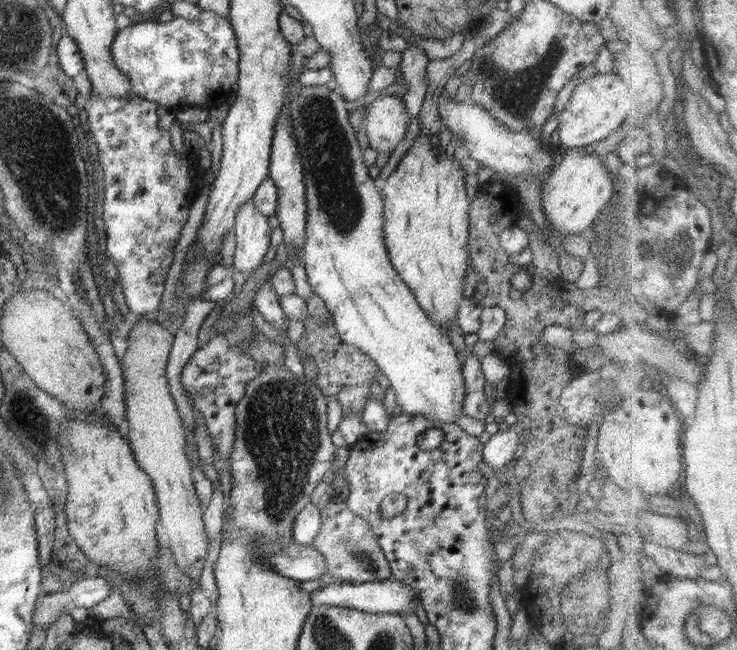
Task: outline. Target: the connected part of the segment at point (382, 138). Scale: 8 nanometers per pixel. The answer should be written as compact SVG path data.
M398 94L385 95L366 106L363 123L370 147L380 154L391 153L406 136L411 120L403 97Z

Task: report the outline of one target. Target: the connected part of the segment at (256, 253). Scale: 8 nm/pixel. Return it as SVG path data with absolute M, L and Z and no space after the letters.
M252 199L238 209L233 224L237 248L232 268L247 273L257 270L271 245L268 219L258 212Z

